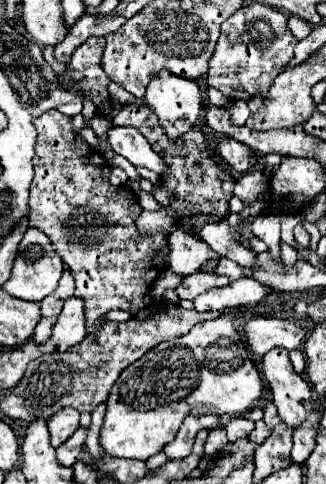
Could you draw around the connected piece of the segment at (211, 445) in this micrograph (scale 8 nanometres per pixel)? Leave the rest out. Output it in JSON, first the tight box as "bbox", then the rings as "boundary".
{"bbox":[204,428,228,454],"boundary":[[[214,428],[214,430],[210,430],[210,434],[208,434],[208,438],[206,438],[204,450],[206,450],[206,454],[216,454],[226,442],[228,442],[228,440],[226,440],[224,428]]]}

